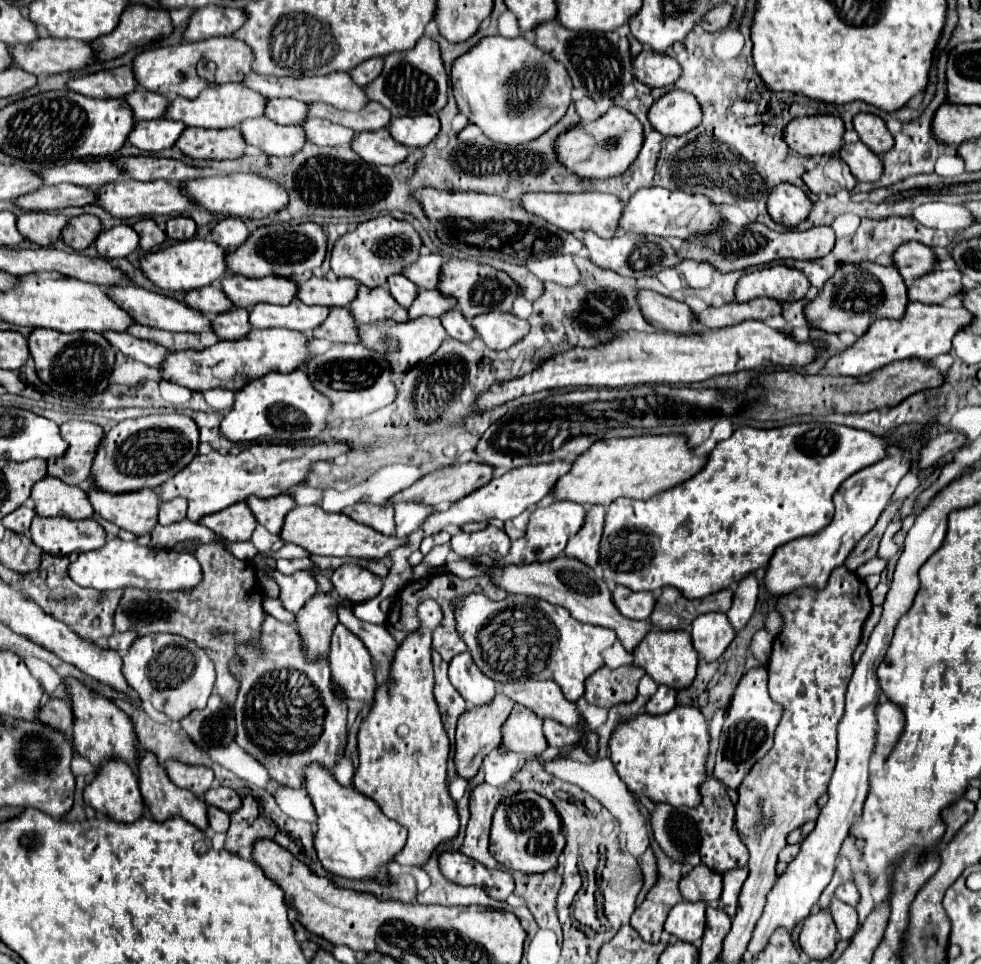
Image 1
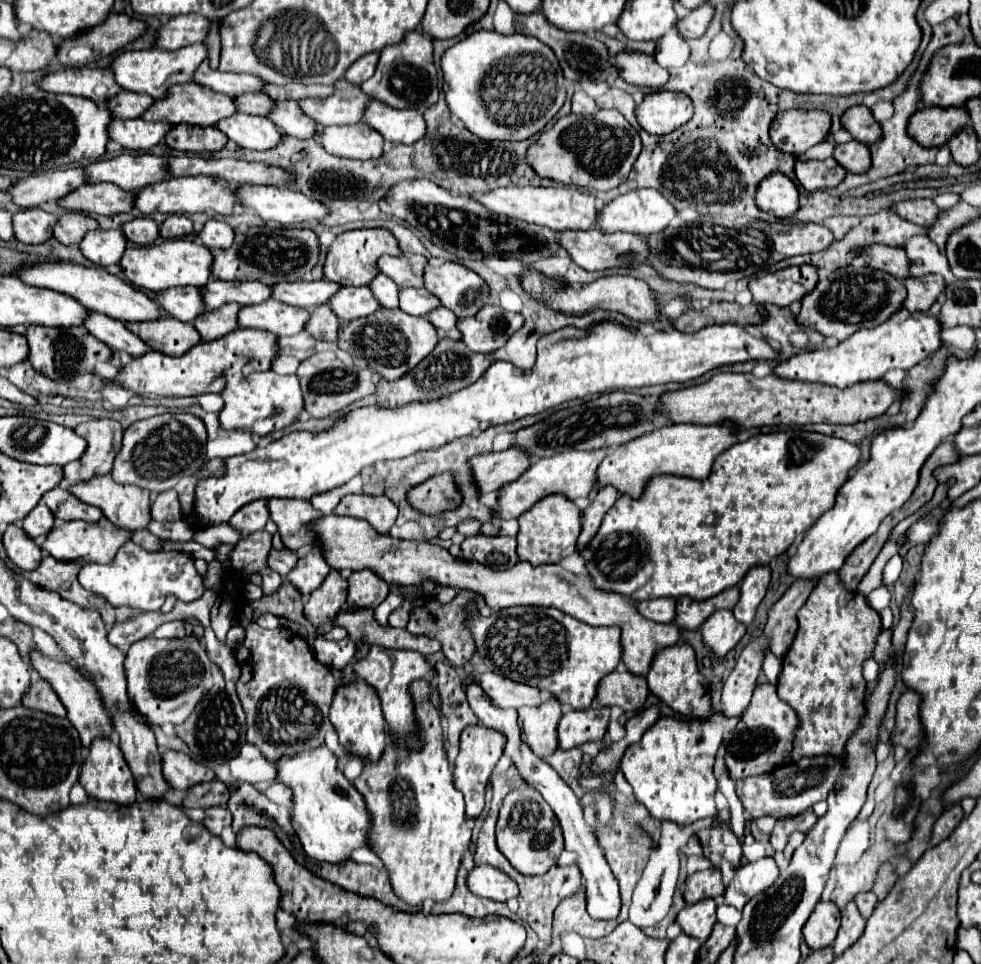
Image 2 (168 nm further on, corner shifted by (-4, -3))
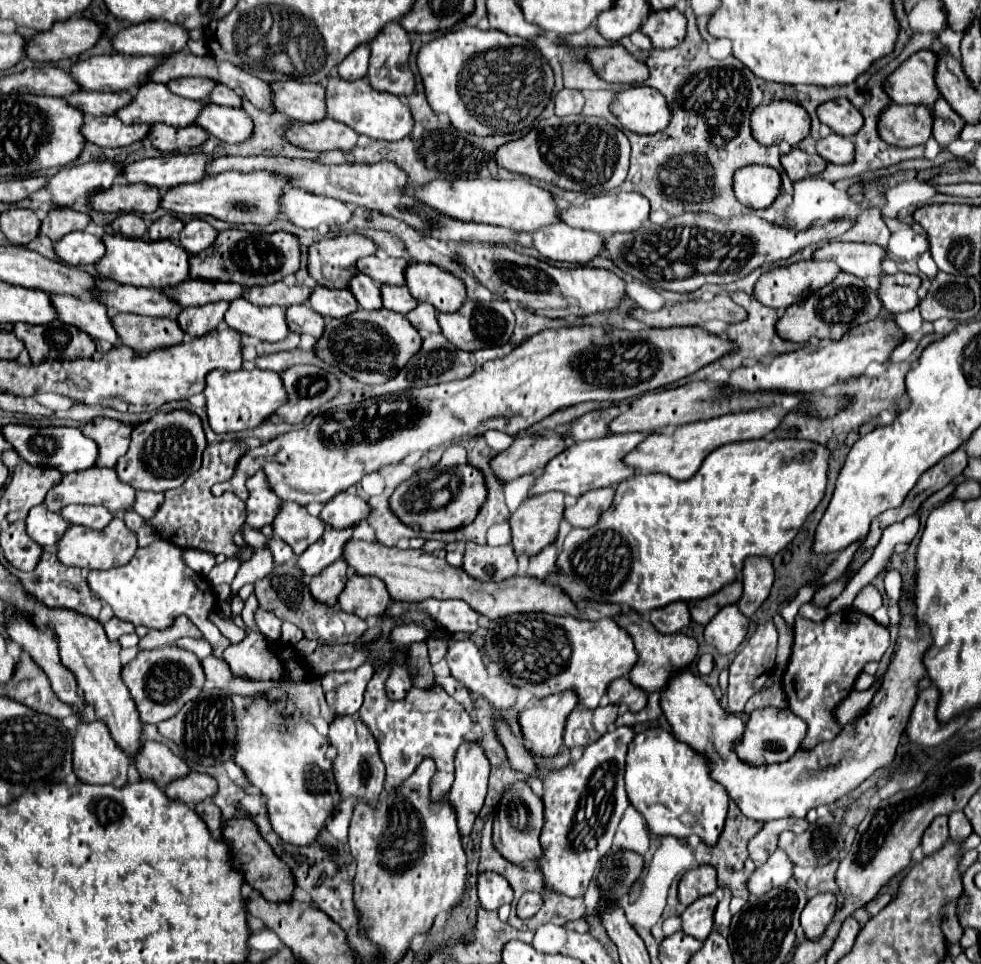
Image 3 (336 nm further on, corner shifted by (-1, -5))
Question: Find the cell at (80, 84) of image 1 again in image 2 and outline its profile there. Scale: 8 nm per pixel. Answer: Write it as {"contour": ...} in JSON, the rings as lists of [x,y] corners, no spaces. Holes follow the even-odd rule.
{"contour":[[[65,69],[57,73],[49,73],[39,81],[39,89],[51,93],[69,93],[81,95],[97,105],[107,107],[109,99],[123,91],[109,69]]]}

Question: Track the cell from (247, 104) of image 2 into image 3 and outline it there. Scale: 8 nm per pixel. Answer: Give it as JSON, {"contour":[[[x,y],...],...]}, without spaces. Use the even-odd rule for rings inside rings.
{"contour":[[[218,83],[218,85],[210,91],[208,99],[210,99],[212,103],[216,103],[216,105],[226,105],[226,107],[240,107],[240,103],[242,103],[242,97],[238,97],[230,87],[226,87],[226,85],[222,85],[222,83]]]}

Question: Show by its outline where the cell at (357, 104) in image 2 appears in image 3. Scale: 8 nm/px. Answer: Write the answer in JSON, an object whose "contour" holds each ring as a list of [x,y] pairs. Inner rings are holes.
{"contour":[[[272,81],[273,113],[282,113],[292,121],[324,119],[324,87],[318,83]]]}

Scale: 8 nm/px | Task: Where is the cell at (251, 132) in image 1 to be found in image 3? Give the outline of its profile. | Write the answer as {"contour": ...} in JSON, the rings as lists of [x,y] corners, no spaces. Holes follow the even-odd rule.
{"contour":[[[206,103],[202,107],[196,117],[196,125],[224,143],[240,143],[252,133],[252,119],[242,109],[222,107],[214,103]]]}

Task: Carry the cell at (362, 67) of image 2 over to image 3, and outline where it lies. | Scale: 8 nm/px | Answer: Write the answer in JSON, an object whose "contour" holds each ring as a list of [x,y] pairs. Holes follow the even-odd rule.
{"contour":[[[358,45],[338,67],[340,75],[330,75],[326,83],[326,117],[340,121],[352,127],[356,133],[364,133],[370,139],[384,139],[384,141],[398,141],[404,139],[412,131],[412,115],[404,99],[372,89],[368,77],[368,59],[370,47]],[[344,77],[344,79],[342,79]],[[362,77],[362,79],[360,79]],[[348,79],[348,81],[346,81]]]}

